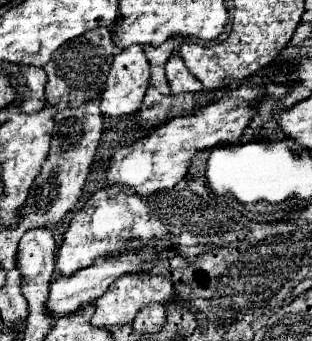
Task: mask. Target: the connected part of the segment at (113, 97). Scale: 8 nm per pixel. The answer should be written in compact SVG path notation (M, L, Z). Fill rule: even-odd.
M132 45L116 55L100 111L108 117L132 115L140 109L150 83L150 65L140 45Z

